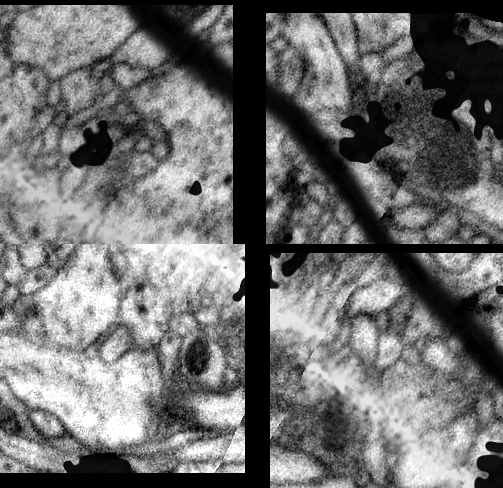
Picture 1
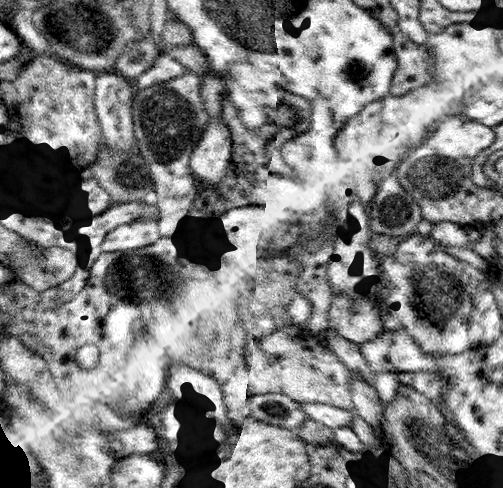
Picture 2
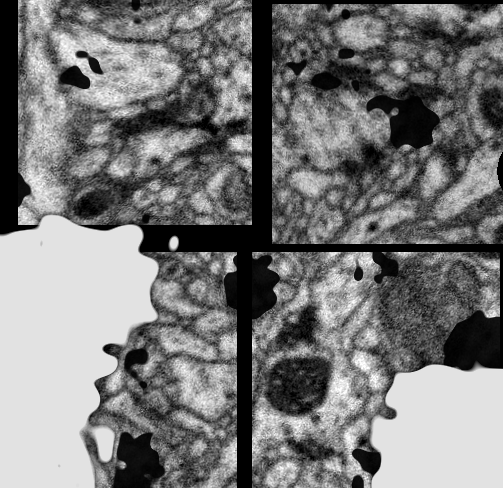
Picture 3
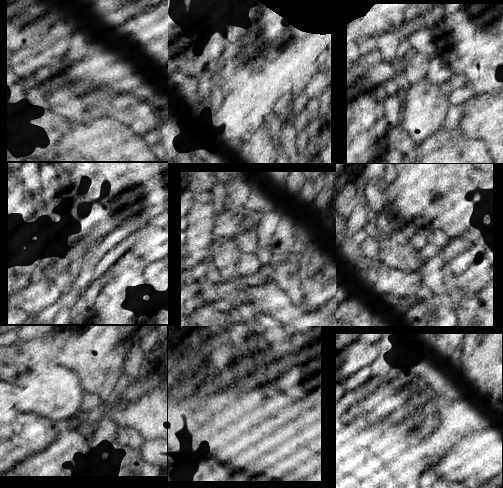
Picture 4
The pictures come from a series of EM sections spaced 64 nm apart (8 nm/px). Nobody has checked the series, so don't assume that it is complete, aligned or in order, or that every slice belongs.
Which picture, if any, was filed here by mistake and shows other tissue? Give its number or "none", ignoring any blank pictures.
2

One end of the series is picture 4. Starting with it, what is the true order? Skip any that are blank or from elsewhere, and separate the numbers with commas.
4, 3, 1

